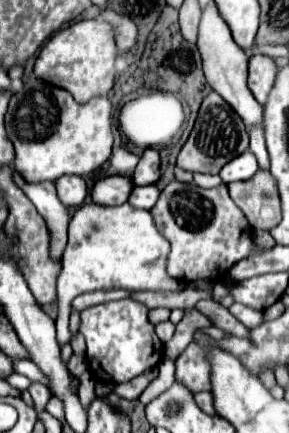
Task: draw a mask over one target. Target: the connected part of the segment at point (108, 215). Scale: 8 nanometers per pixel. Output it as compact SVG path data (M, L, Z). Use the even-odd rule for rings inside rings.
M84 204L76 210L68 228L68 246L62 256L62 272L58 276L58 344L70 342L68 316L70 304L78 294L90 290L158 290L182 292L184 284L166 272L170 252L168 240L158 232L148 210L126 204L100 206Z

